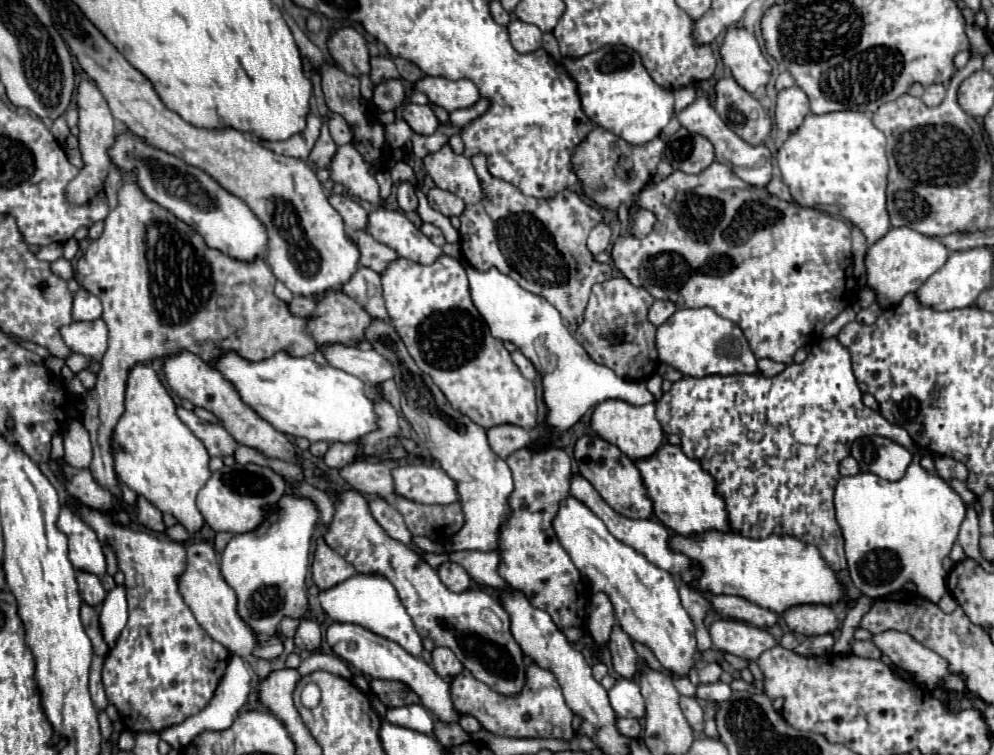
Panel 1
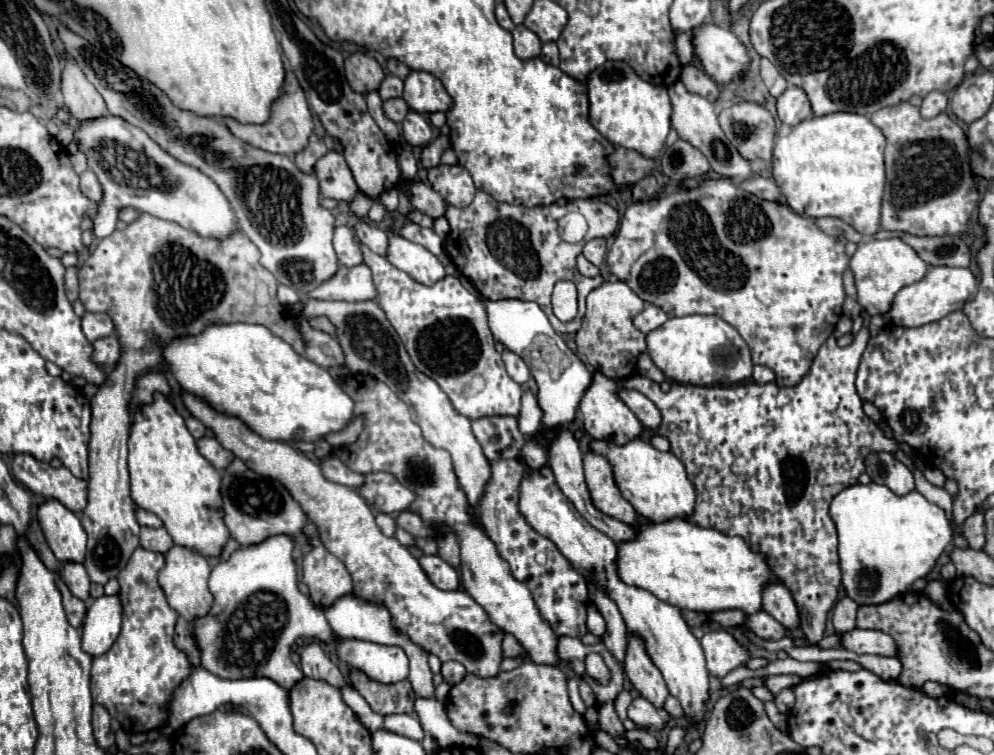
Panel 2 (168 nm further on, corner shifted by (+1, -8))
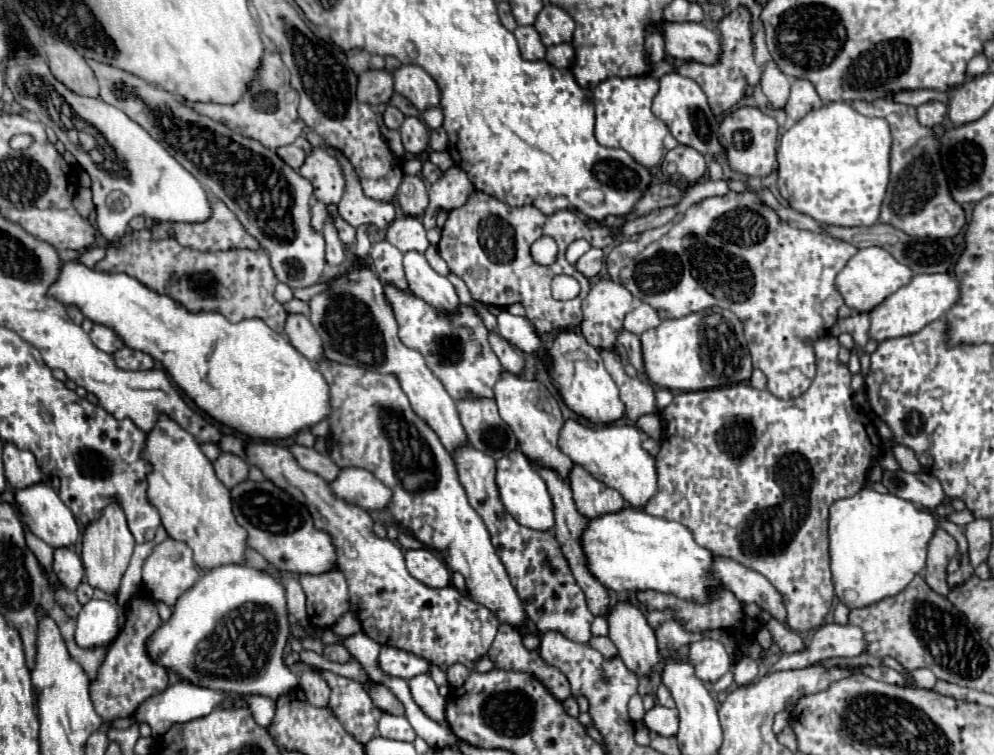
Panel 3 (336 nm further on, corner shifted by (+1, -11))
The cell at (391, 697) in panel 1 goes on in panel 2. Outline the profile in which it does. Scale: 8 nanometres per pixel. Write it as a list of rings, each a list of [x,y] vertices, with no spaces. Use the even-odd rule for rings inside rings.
[[[350,672],[352,686],[364,696],[370,708],[382,716],[386,714],[414,714],[414,700],[416,694],[408,680],[398,684],[380,684],[364,676],[362,672]]]

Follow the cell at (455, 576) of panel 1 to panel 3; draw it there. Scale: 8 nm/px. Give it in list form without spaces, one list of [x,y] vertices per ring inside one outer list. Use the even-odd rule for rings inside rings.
[[[406,549],[404,551],[406,567],[414,579],[428,587],[448,587],[450,573],[446,563],[430,549]]]

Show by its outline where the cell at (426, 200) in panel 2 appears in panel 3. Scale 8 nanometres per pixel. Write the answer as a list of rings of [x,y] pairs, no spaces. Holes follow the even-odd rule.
[[[404,175],[398,187],[396,199],[400,203],[400,209],[406,215],[420,217],[424,209],[428,207],[428,191],[426,191],[424,181],[418,175]]]

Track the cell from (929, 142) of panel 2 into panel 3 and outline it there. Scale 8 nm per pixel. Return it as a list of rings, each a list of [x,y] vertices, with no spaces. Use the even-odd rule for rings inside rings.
[[[892,99],[852,101],[854,109],[868,117],[884,117],[892,131],[890,153],[890,185],[882,203],[880,221],[888,223],[912,237],[954,237],[966,223],[962,207],[948,195],[948,183],[944,169],[940,167],[940,145],[932,129],[920,127],[916,119],[916,107],[894,103]]]

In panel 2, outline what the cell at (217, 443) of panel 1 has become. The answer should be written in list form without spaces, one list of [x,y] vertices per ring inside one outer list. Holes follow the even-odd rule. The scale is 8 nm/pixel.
[[[204,436],[204,438],[200,438],[196,444],[198,444],[200,454],[202,454],[216,470],[224,470],[224,468],[232,462],[232,458],[234,458],[234,454],[228,452],[226,448],[222,448],[216,438],[206,438],[206,436]]]

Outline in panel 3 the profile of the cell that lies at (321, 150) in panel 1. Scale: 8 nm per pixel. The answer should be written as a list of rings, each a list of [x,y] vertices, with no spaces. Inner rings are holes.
[[[298,137],[294,143],[284,145],[284,147],[278,147],[276,153],[278,153],[278,157],[280,157],[282,161],[286,161],[292,169],[298,171],[300,165],[304,163],[304,159],[306,159],[306,155],[308,155],[310,149],[312,149],[312,145],[310,145],[304,137]]]

